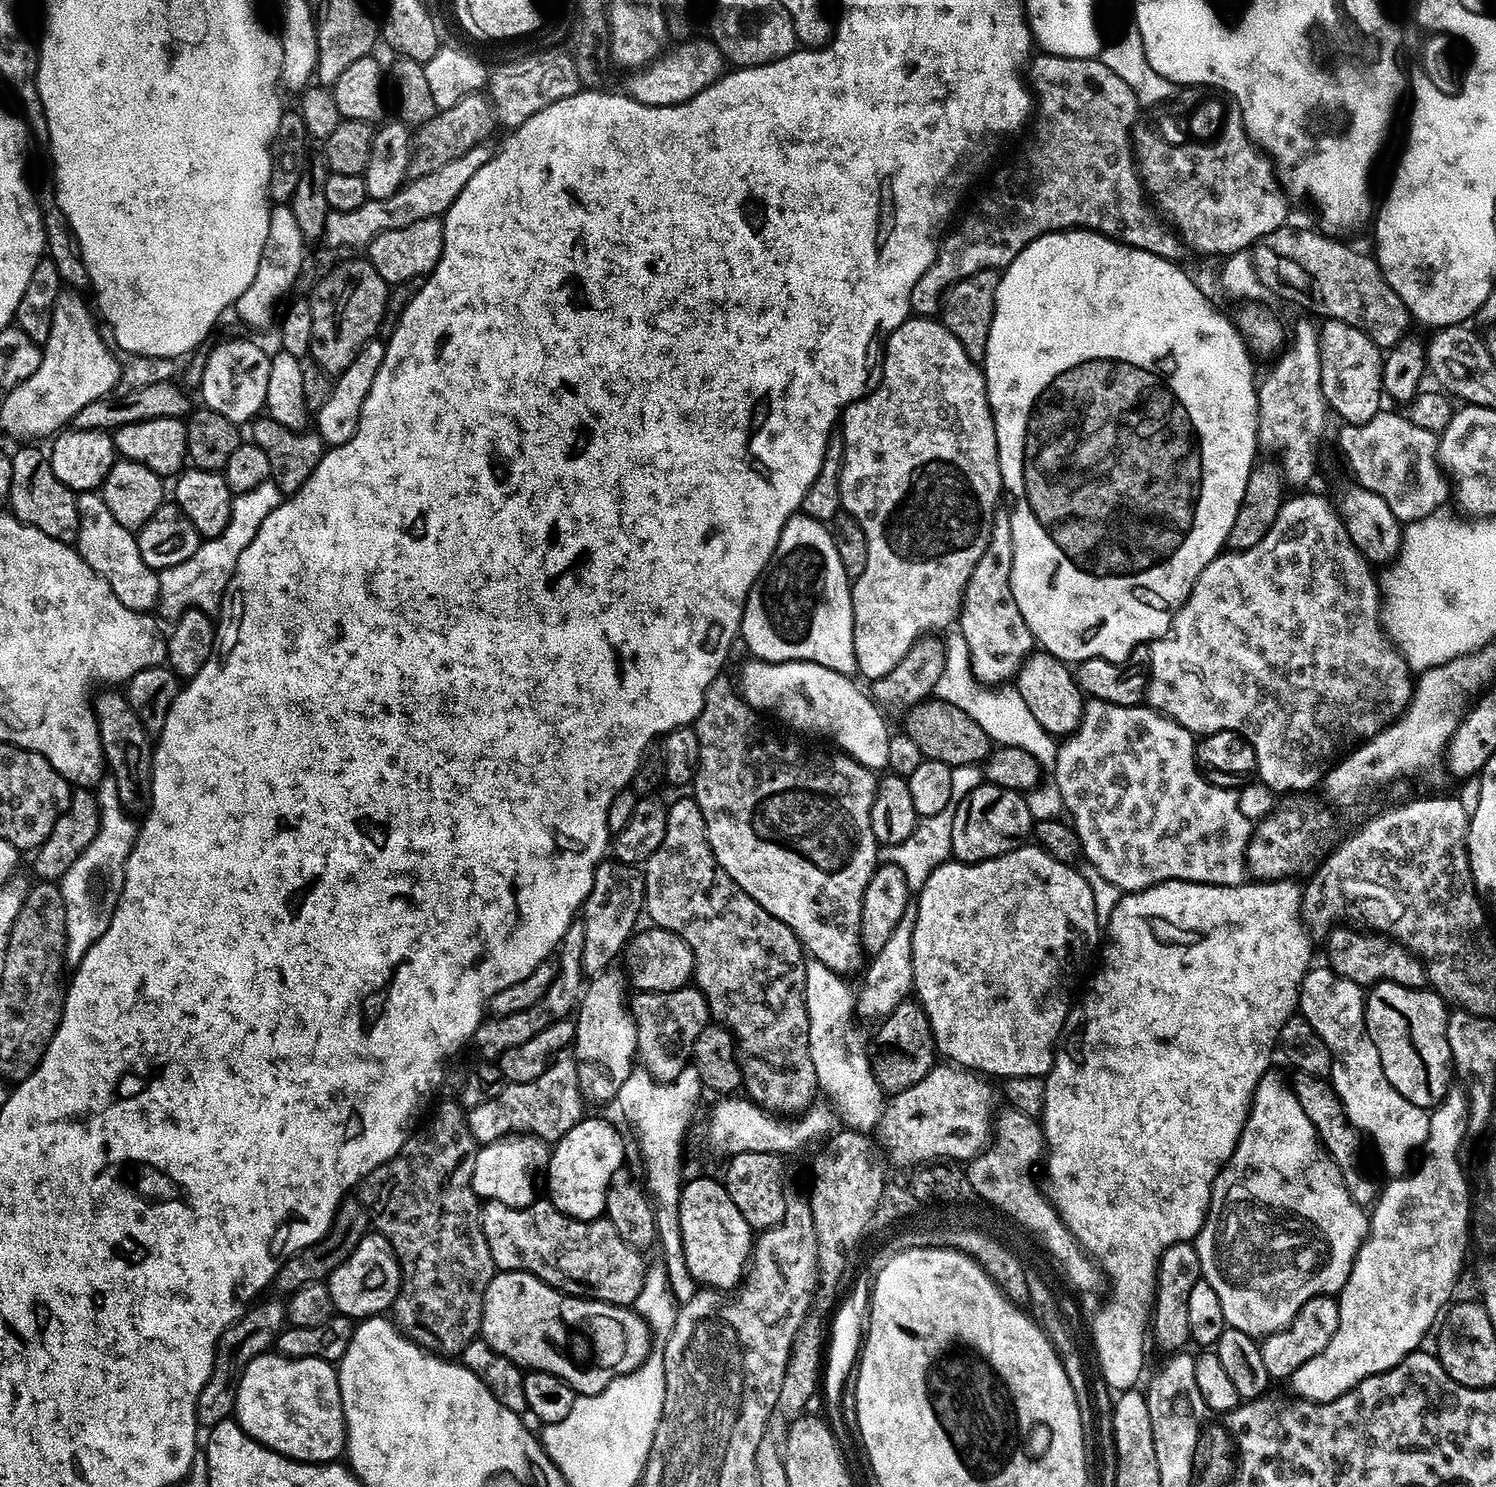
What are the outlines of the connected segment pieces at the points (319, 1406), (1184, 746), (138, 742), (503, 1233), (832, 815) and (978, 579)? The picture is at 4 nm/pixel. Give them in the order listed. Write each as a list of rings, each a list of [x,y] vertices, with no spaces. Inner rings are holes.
[[[261,1352],[238,1382],[234,1419],[262,1446],[306,1464],[339,1461],[346,1448],[340,1378],[327,1360]]]
[[[1089,699],[1084,705],[1084,713],[1080,724],[1070,736],[1059,741],[1056,750],[1056,789],[1062,798],[1064,812],[1070,817],[1070,823],[1076,829],[1076,837],[1080,840],[1080,851],[1083,859],[1106,878],[1106,882],[1114,882],[1121,893],[1140,892],[1144,888],[1151,888],[1153,884],[1163,884],[1166,880],[1187,880],[1190,884],[1221,884],[1234,886],[1245,883],[1249,875],[1248,843],[1252,837],[1253,821],[1240,809],[1240,797],[1231,787],[1221,786],[1204,779],[1200,768],[1196,764],[1197,737],[1190,730],[1186,730],[1178,722],[1156,711],[1154,708],[1131,704],[1118,706],[1114,702],[1102,702]]]
[[[104,690],[95,697],[96,720],[100,724],[100,745],[104,747],[104,758],[107,767],[112,772],[111,783],[120,797],[121,805],[129,809],[140,804],[140,796],[147,797],[152,790],[152,753],[153,741],[150,734],[136,717],[136,712],[128,705],[127,699],[120,696],[119,691]],[[149,740],[149,741],[148,741]],[[129,804],[129,805],[128,805]],[[132,807],[132,808],[131,808]]]
[[[485,1199],[480,1205],[480,1229],[486,1238],[486,1246],[490,1250],[490,1258],[493,1265],[502,1272],[529,1272],[534,1274],[542,1282],[546,1282],[552,1288],[557,1288],[559,1292],[567,1292],[569,1296],[583,1296],[590,1300],[601,1300],[603,1304],[614,1304],[617,1306],[635,1305],[638,1298],[638,1290],[642,1290],[642,1282],[646,1271],[646,1260],[643,1260],[641,1253],[632,1248],[622,1238],[618,1238],[618,1230],[606,1218],[599,1220],[575,1220],[574,1217],[568,1216],[565,1212],[559,1212],[557,1208],[547,1199],[537,1199],[536,1203],[526,1206],[525,1208],[515,1208],[506,1206],[506,1202]]]
[[[727,675],[717,676],[714,682],[706,690],[704,705],[700,715],[694,721],[698,746],[700,747],[700,757],[696,763],[696,774],[690,785],[694,790],[696,805],[702,810],[702,818],[706,822],[706,834],[708,835],[708,845],[710,850],[718,858],[718,866],[758,902],[774,918],[778,918],[794,933],[807,955],[811,959],[825,964],[830,970],[839,974],[849,974],[848,972],[859,973],[865,967],[866,956],[862,951],[862,906],[864,905],[864,895],[866,886],[870,878],[876,873],[878,859],[876,851],[878,845],[874,838],[874,826],[870,826],[870,810],[874,806],[874,794],[878,776],[873,769],[864,764],[859,764],[853,756],[847,756],[845,752],[831,750],[832,752],[807,752],[804,748],[799,748],[796,744],[783,744],[772,732],[764,729],[761,713],[757,712],[747,699],[738,691],[737,685],[727,680]]]
[[[997,507],[992,520],[992,536],[988,539],[982,558],[974,566],[974,574],[966,582],[964,604],[960,608],[958,630],[966,638],[972,659],[972,674],[985,686],[1004,686],[1020,671],[1021,664],[1032,655],[1034,641],[1032,631],[1026,626],[1026,618],[1014,602],[1010,590],[1010,570],[1014,566],[1014,542],[1010,530],[1009,509]]]

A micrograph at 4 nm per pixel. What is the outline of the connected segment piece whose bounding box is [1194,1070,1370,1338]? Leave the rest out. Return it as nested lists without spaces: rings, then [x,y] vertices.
[[[1275,1070],[1265,1072],[1252,1095],[1252,1109],[1248,1112],[1236,1149],[1233,1150],[1232,1156],[1224,1165],[1223,1172],[1212,1187],[1212,1201],[1208,1207],[1208,1216],[1204,1219],[1204,1229],[1196,1235],[1194,1241],[1200,1259],[1200,1275],[1214,1289],[1214,1294],[1218,1294],[1218,1302],[1222,1302],[1225,1325],[1234,1330],[1242,1330],[1242,1334],[1250,1334],[1254,1338],[1273,1336],[1276,1332],[1281,1332],[1282,1329],[1292,1325],[1292,1319],[1296,1317],[1298,1310],[1302,1310],[1306,1302],[1310,1302],[1310,1298],[1340,1293],[1350,1274],[1354,1258],[1368,1236],[1369,1219],[1369,1213],[1354,1202],[1344,1182],[1343,1173],[1320,1143],[1314,1126],[1310,1118],[1306,1118],[1306,1110],[1302,1110],[1302,1102],[1298,1102],[1291,1083],[1287,1079],[1283,1080]]]

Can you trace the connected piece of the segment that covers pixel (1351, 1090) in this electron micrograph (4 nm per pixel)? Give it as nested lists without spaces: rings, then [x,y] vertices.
[[[1327,966],[1316,967],[1309,967],[1300,987],[1299,1015],[1332,1052],[1330,1083],[1338,1094],[1348,1121],[1359,1128],[1371,1143],[1372,1140],[1376,1143],[1376,1152],[1385,1170],[1392,1172],[1388,1174],[1403,1173],[1409,1167],[1407,1164],[1412,1151],[1424,1147],[1424,1139],[1428,1137],[1429,1113],[1414,1106],[1414,1102],[1406,1102],[1406,1098],[1390,1086],[1382,1070],[1378,1050],[1368,1037],[1368,1028],[1364,1024],[1365,989]]]

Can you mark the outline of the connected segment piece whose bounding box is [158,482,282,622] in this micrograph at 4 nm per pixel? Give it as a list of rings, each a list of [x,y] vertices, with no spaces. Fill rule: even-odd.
[[[269,482],[258,486],[249,492],[242,492],[232,497],[232,513],[228,525],[222,534],[205,539],[178,566],[159,569],[160,578],[160,602],[158,612],[168,619],[168,622],[175,622],[186,612],[199,610],[209,614],[215,613],[222,603],[225,588],[232,583],[232,575],[236,569],[238,558],[246,546],[258,534],[258,526],[280,505],[282,493],[275,484]]]

